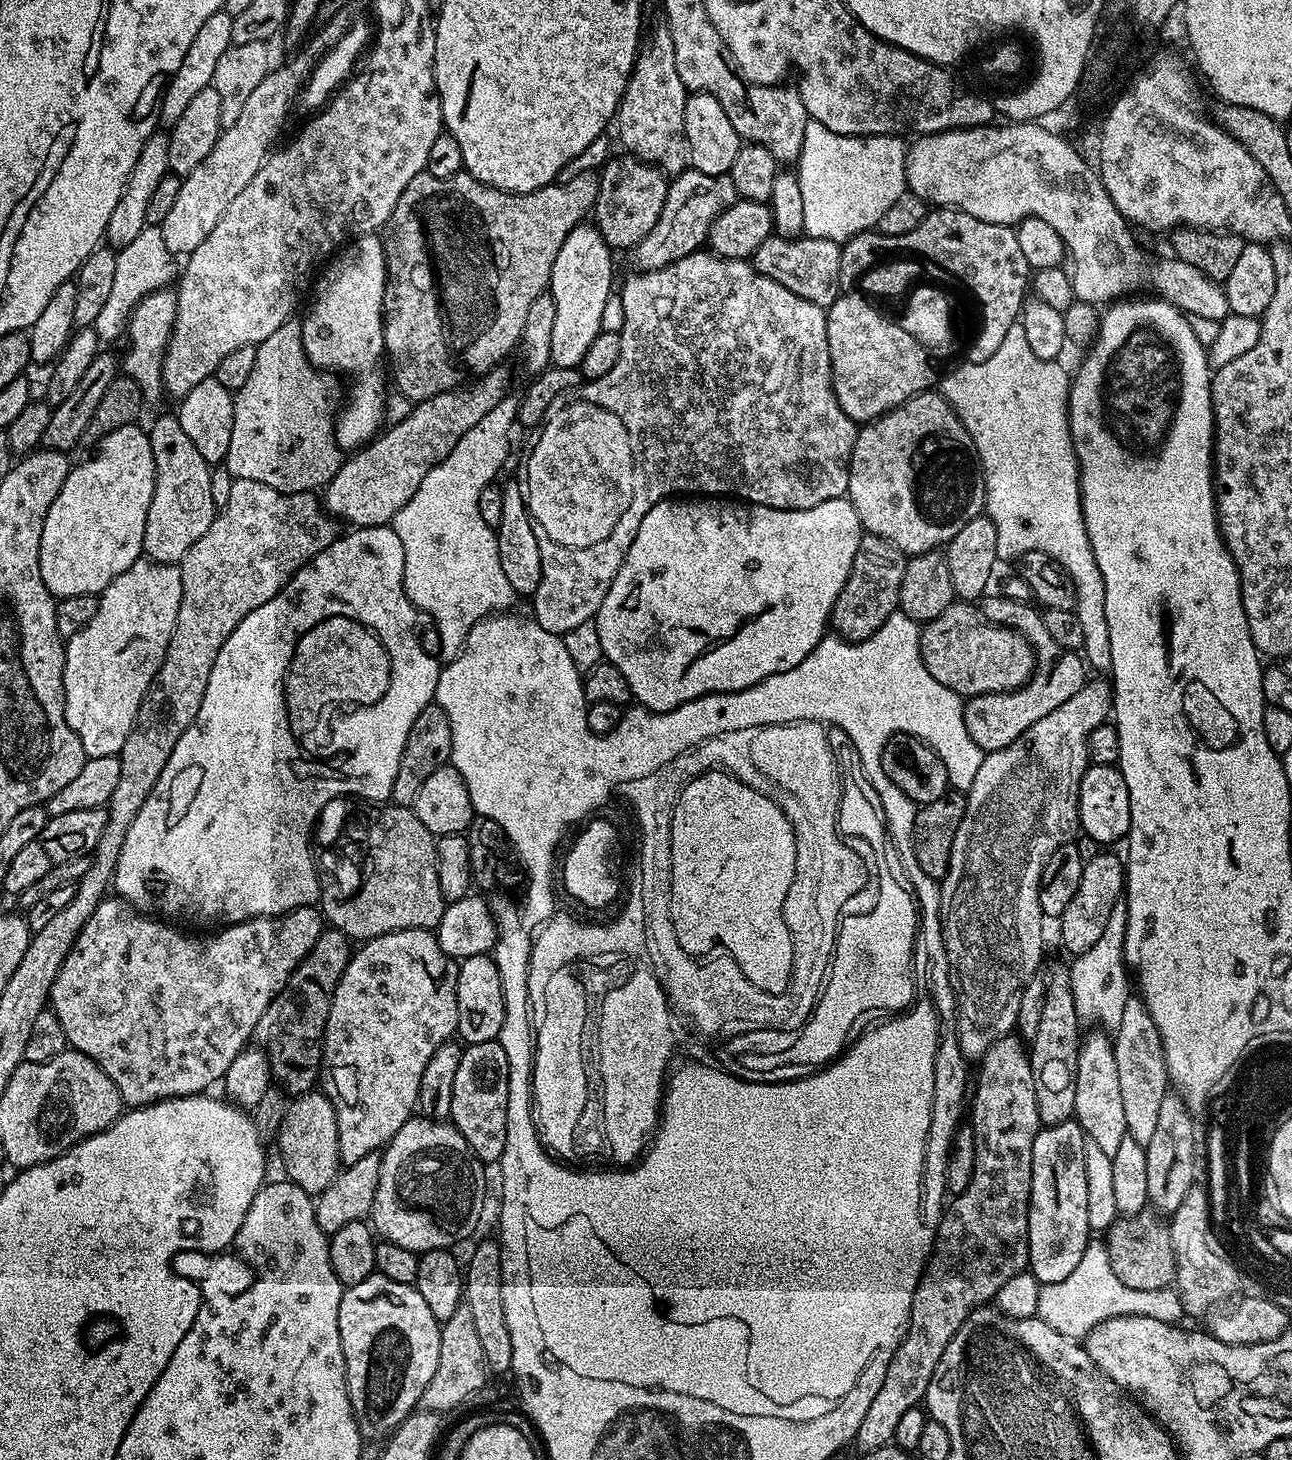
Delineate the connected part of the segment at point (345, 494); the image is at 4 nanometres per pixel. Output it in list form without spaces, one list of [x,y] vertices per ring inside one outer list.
[[[504,366],[491,368],[467,386],[452,388],[428,400],[411,405],[412,408],[393,428],[385,427],[371,442],[353,451],[341,463],[338,471],[331,473],[332,480],[322,492],[322,504],[329,516],[345,520],[352,528],[379,528],[391,525],[393,518],[414,498],[422,478],[454,446],[458,438],[475,426],[485,414],[490,414],[502,397],[509,395],[508,372]]]

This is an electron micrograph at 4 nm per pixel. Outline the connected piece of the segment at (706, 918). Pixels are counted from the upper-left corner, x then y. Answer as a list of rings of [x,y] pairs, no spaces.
[[[710,770],[704,779],[695,779],[695,784],[688,788],[684,793],[684,802],[680,804],[679,811],[675,811],[674,819],[674,838],[672,839],[671,848],[682,848],[682,856],[698,856],[698,872],[704,872],[704,886],[698,888],[702,892],[698,892],[698,920],[694,920],[696,930],[692,928],[690,920],[686,926],[684,918],[677,918],[680,940],[683,944],[688,944],[688,948],[709,948],[717,944],[727,946],[729,954],[735,964],[738,962],[764,962],[762,966],[766,966],[766,974],[768,970],[776,970],[778,972],[786,972],[788,970],[788,980],[792,980],[792,976],[799,976],[798,972],[798,945],[796,943],[796,931],[791,928],[791,921],[787,917],[787,903],[790,902],[788,891],[790,890],[790,882],[794,882],[796,877],[796,835],[794,830],[789,830],[784,823],[783,816],[768,801],[760,799],[755,792],[750,792],[746,788],[741,788],[740,784],[733,783],[727,777],[724,770]]]

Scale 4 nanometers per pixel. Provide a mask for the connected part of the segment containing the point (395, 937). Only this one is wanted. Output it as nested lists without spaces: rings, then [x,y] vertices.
[[[411,928],[398,930],[390,934],[382,934],[373,940],[365,940],[351,953],[351,960],[342,973],[333,990],[332,1001],[329,1002],[329,1016],[326,1018],[323,1037],[323,1056],[320,1059],[319,1083],[322,1092],[327,1096],[337,1116],[338,1154],[341,1165],[347,1166],[354,1162],[362,1162],[366,1154],[380,1152],[402,1130],[407,1120],[411,1120],[417,1111],[418,1090],[422,1082],[422,1070],[426,1070],[426,1062],[434,1056],[438,1046],[449,1043],[453,1039],[458,1026],[458,964],[455,959],[449,959],[439,946],[437,937],[427,928]]]

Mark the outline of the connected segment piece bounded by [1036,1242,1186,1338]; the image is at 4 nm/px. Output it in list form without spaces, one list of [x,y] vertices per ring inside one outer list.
[[[1090,1242],[1086,1246],[1086,1254],[1082,1254],[1078,1266],[1068,1277],[1062,1282],[1040,1286],[1036,1316],[1063,1336],[1083,1338],[1112,1316],[1145,1316],[1156,1318],[1158,1322],[1179,1325],[1186,1313],[1175,1287],[1134,1290],[1118,1282],[1118,1274],[1114,1274],[1110,1266],[1107,1247],[1103,1243]]]

